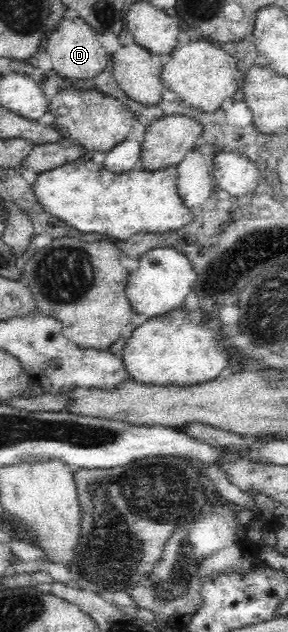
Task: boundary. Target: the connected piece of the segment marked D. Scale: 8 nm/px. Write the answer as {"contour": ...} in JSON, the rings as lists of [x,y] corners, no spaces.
{"contour":[[[76,18],[74,21],[61,20],[56,28],[48,35],[46,52],[49,53],[53,63],[53,70],[61,79],[78,79],[85,81],[97,77],[109,63],[110,55],[98,42],[96,32],[84,19]]]}

